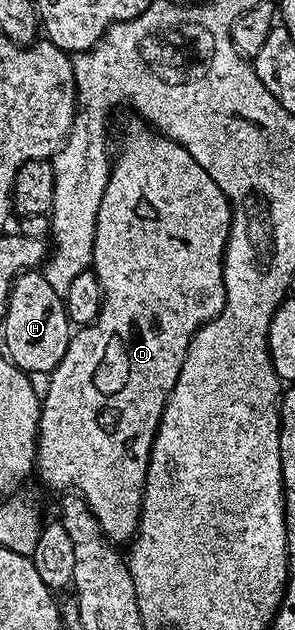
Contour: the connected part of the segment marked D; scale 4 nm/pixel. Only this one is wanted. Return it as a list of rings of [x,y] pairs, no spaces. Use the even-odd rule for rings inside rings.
[[[130,115],[126,121],[126,126],[122,129],[122,138],[118,141],[118,153],[113,154],[112,164],[110,166],[110,178],[108,179],[108,187],[104,187],[104,199],[97,209],[96,215],[96,239],[94,240],[94,274],[100,279],[100,287],[102,288],[102,306],[96,315],[96,319],[90,325],[83,325],[71,336],[68,343],[68,351],[64,351],[64,359],[60,359],[60,363],[55,367],[54,372],[49,374],[48,381],[50,386],[47,387],[46,393],[41,398],[42,414],[40,415],[40,423],[38,424],[38,456],[36,458],[36,477],[39,477],[44,484],[50,489],[62,489],[61,491],[73,491],[78,493],[86,502],[92,511],[92,515],[96,515],[96,519],[100,523],[100,527],[105,531],[108,540],[115,543],[133,542],[134,534],[138,532],[138,520],[142,517],[142,492],[146,486],[146,474],[150,472],[150,452],[154,446],[154,437],[158,433],[158,424],[162,418],[162,412],[166,406],[166,400],[172,395],[172,391],[176,387],[176,379],[180,375],[180,367],[184,367],[184,359],[186,352],[190,346],[190,340],[198,334],[199,329],[203,325],[208,324],[216,315],[222,313],[222,308],[226,302],[226,284],[222,278],[222,260],[226,254],[226,244],[230,238],[230,201],[224,195],[224,191],[220,191],[220,187],[216,187],[216,179],[212,179],[212,175],[208,175],[208,171],[204,171],[196,159],[192,159],[192,155],[188,155],[188,151],[180,143],[176,143],[171,137],[166,137],[157,129],[146,124],[141,117]]]

